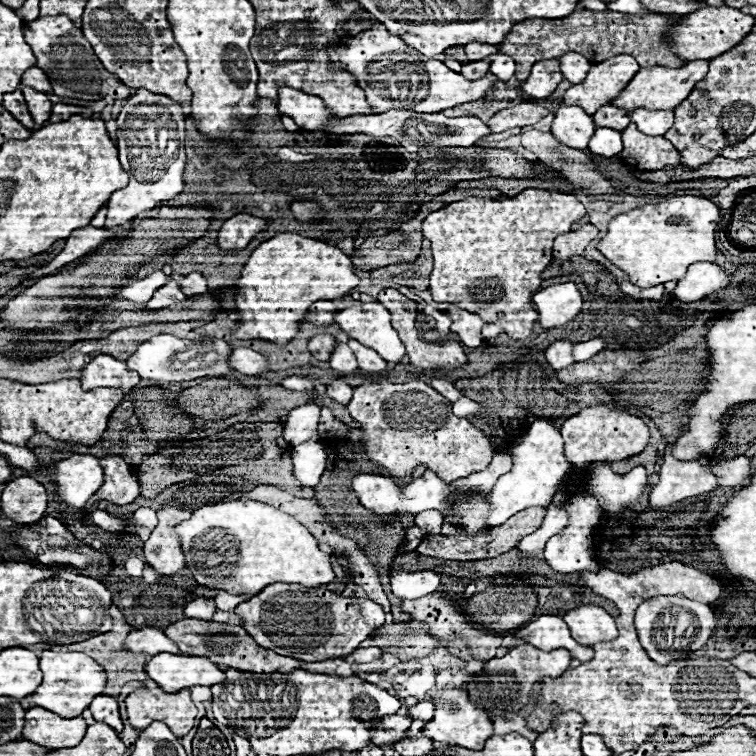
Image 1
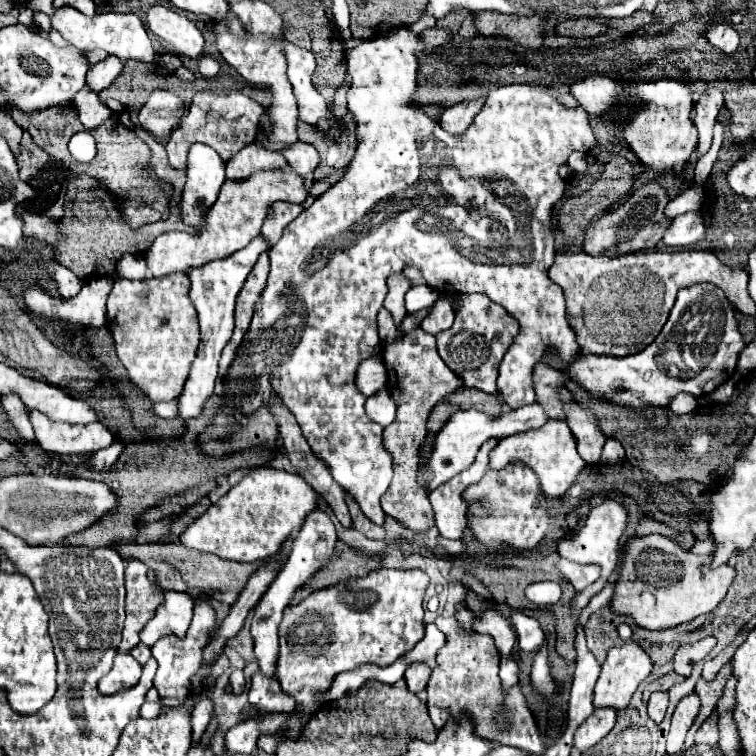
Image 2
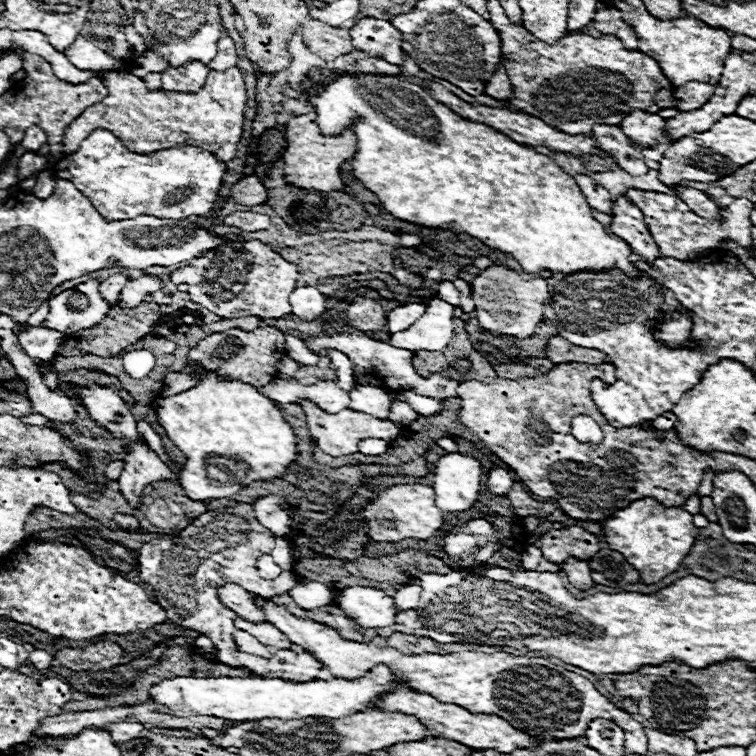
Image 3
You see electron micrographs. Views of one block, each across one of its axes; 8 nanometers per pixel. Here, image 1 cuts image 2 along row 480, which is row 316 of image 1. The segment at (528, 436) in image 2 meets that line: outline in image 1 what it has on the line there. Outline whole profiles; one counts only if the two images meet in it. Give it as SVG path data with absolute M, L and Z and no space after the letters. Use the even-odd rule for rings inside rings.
M572 282L542 288L532 298L540 314L540 326L548 330L568 324L582 308L582 296Z

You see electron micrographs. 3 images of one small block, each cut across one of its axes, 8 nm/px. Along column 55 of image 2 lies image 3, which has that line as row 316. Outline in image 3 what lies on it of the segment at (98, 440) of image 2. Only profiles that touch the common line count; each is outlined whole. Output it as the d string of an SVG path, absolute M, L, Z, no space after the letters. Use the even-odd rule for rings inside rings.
M432 298L426 304L424 316L420 316L410 328L390 336L390 346L418 352L440 352L452 338L452 318L456 308L440 298Z

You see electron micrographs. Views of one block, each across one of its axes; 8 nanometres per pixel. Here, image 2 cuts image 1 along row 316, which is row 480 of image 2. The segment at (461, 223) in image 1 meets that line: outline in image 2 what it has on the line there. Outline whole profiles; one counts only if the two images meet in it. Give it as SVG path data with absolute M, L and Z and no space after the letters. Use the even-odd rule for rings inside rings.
M508 464L504 470L494 472L488 470L484 478L468 486L464 492L464 500L468 502L468 526L474 532L474 536L486 544L490 554L502 554L502 552L518 552L518 550L532 550L538 546L538 542L544 538L548 530L548 514L546 514L546 496L542 494L538 476L524 464Z

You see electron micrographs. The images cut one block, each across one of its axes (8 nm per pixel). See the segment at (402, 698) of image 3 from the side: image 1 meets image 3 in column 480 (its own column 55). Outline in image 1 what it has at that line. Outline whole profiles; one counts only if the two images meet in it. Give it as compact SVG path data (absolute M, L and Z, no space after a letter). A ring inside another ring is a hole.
M40 706L26 710L26 726L22 730L22 740L30 740L48 750L74 748L86 734L86 722L78 718L62 718Z

